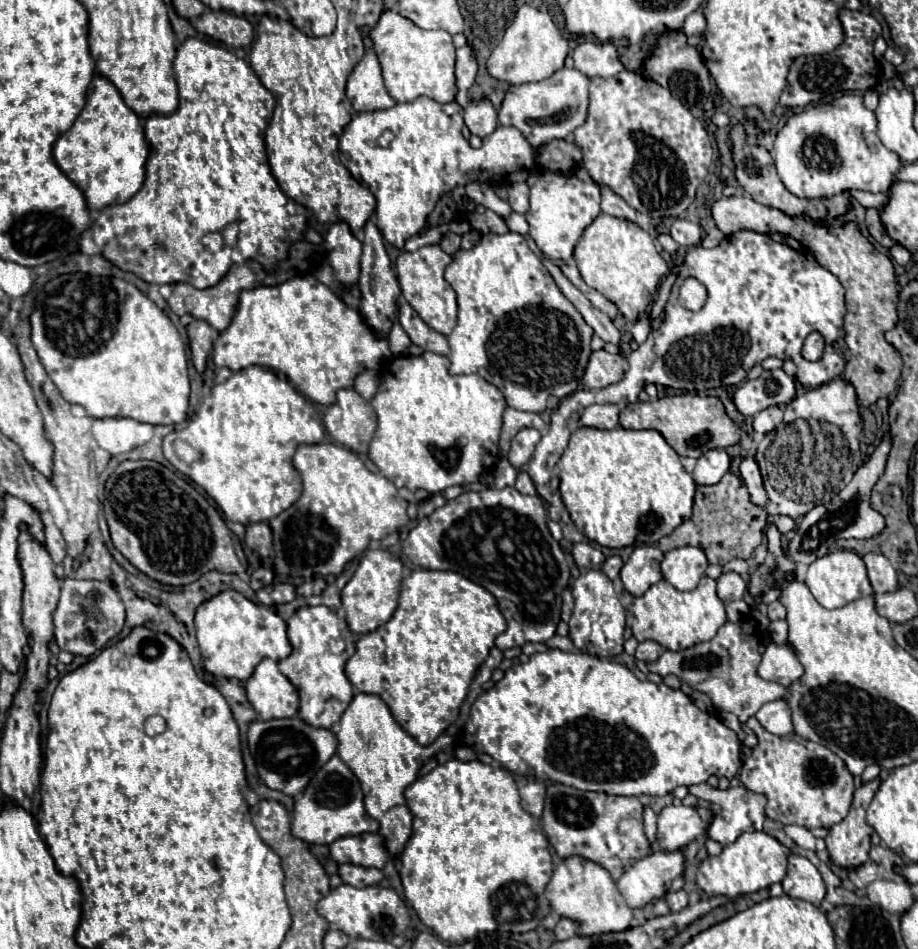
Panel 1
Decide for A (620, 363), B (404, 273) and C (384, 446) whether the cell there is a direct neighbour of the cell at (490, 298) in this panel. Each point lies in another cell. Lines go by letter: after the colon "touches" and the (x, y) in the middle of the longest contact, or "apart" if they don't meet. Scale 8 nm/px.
A: touches (585, 367)
B: touches (455, 296)
C: touches (478, 375)

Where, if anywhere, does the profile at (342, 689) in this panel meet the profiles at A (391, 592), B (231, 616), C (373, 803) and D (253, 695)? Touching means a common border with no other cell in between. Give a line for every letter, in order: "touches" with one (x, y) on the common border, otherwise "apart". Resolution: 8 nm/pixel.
A: touches (346, 623)
B: touches (288, 641)
C: touches (345, 709)
D: touches (292, 685)

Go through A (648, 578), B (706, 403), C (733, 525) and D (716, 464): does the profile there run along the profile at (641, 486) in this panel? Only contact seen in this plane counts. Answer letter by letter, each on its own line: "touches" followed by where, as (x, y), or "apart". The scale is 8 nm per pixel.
A: touches (645, 544)
B: touches (658, 433)
C: touches (691, 512)
D: touches (693, 479)

